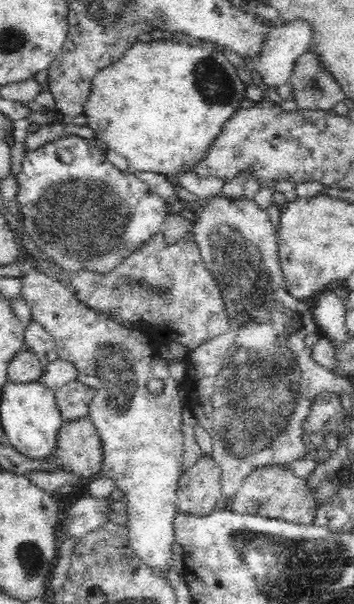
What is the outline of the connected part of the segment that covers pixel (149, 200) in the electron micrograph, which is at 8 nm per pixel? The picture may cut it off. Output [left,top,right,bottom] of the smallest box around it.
[16,136,174,275]

